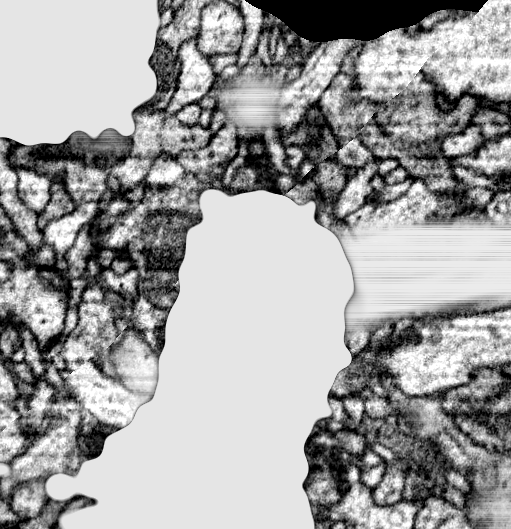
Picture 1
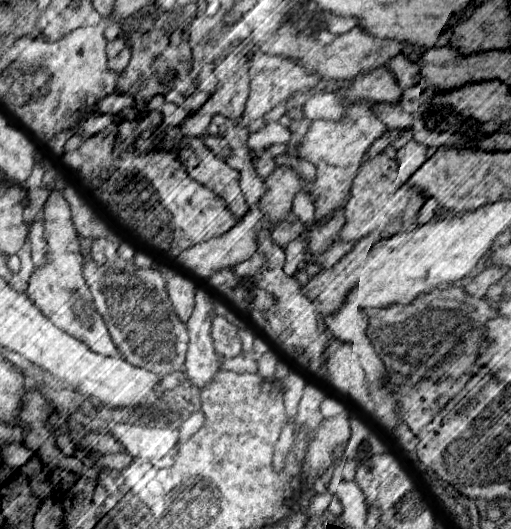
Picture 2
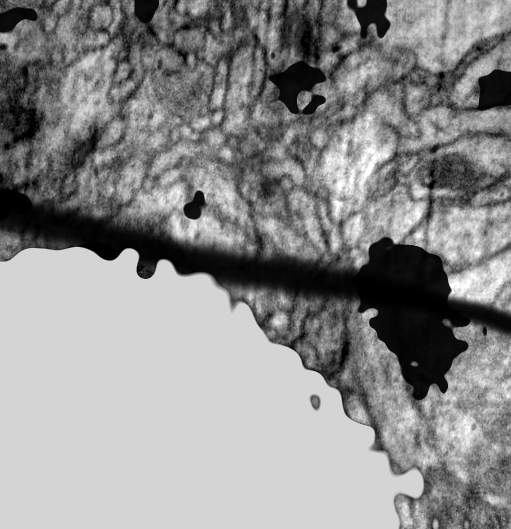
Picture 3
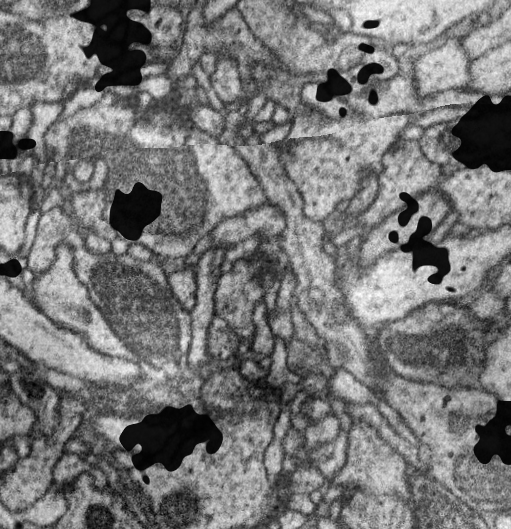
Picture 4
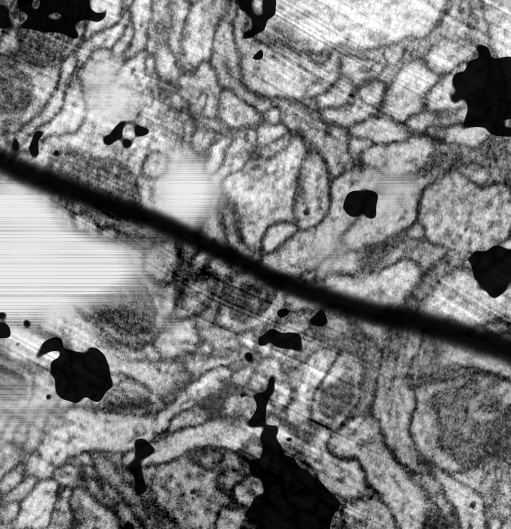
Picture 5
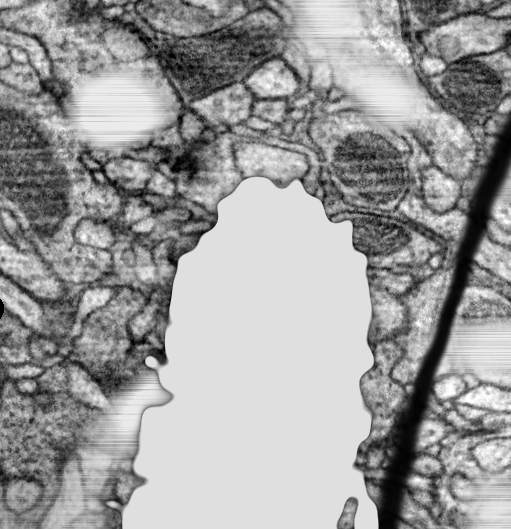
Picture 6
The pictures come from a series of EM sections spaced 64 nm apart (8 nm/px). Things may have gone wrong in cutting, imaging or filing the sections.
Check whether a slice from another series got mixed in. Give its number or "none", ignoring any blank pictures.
6

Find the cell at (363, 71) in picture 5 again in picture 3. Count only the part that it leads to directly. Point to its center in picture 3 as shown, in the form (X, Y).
(419, 97)

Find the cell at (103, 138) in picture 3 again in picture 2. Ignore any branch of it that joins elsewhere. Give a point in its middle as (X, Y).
(113, 103)

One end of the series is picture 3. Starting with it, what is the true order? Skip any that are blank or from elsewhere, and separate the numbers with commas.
3, 2, 4, 1, 5

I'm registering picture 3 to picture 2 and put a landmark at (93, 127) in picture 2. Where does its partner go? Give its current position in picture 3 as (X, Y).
(104, 157)

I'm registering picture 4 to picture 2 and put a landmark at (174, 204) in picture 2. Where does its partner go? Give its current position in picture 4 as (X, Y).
(209, 173)

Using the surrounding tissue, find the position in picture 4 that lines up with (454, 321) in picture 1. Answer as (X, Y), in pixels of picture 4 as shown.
(386, 255)

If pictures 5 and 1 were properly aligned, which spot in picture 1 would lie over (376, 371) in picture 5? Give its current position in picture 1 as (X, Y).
(463, 464)

